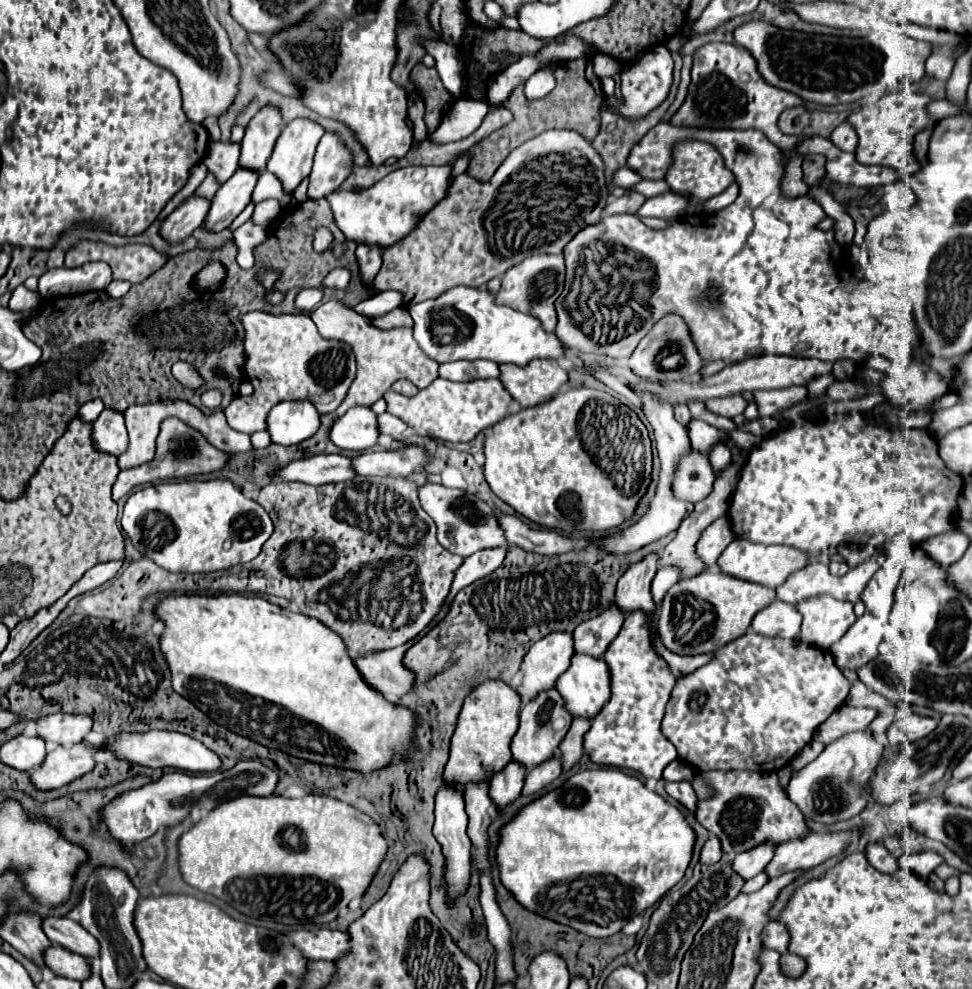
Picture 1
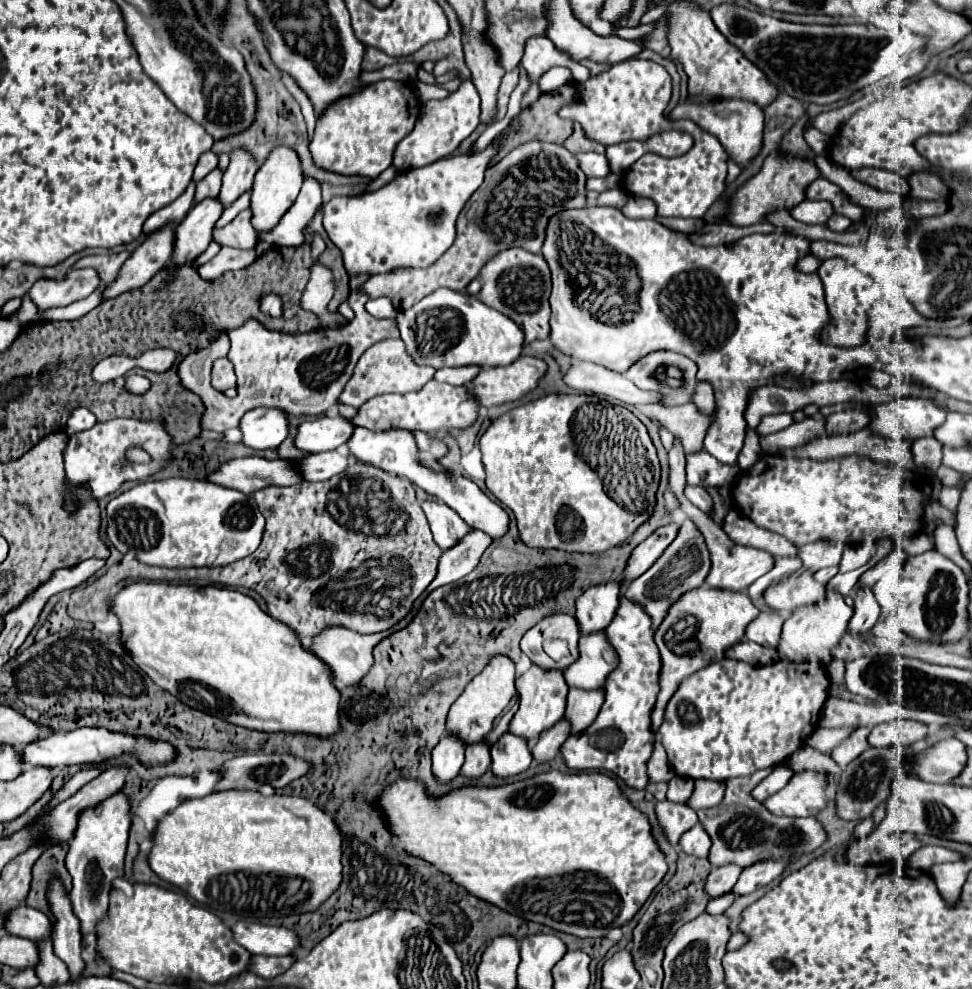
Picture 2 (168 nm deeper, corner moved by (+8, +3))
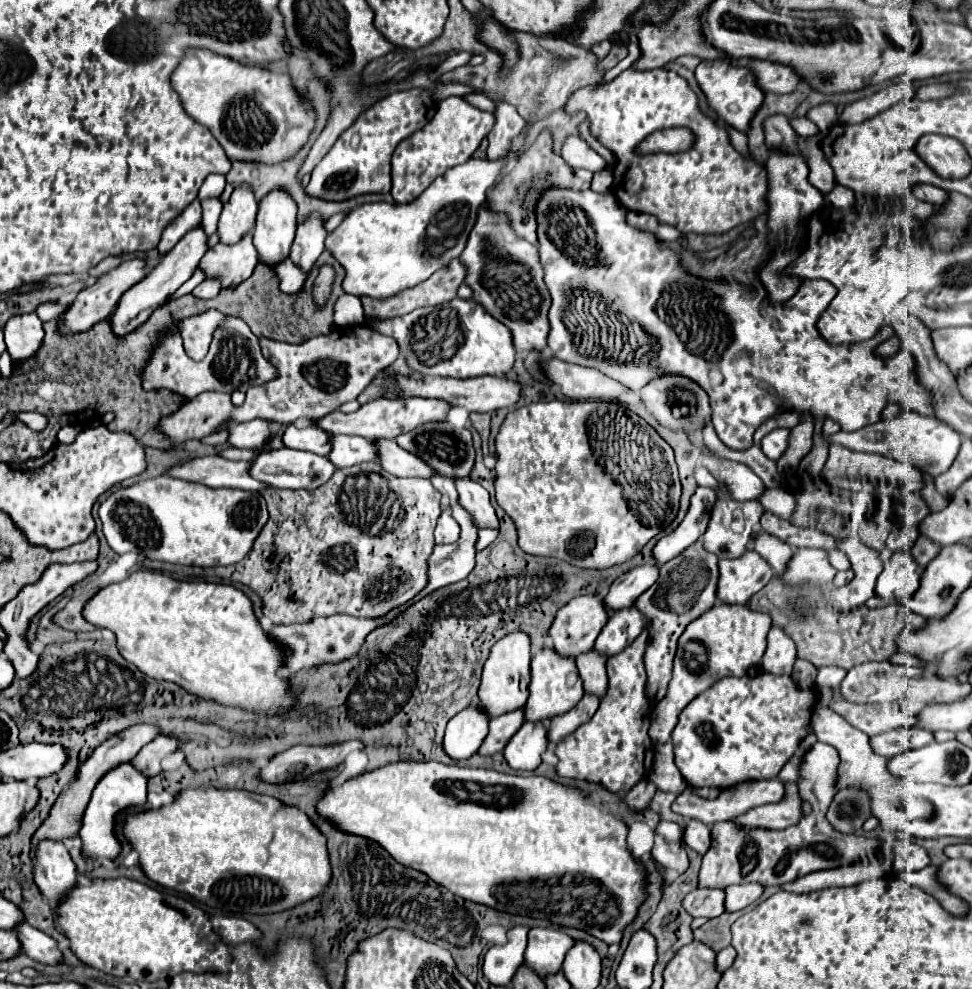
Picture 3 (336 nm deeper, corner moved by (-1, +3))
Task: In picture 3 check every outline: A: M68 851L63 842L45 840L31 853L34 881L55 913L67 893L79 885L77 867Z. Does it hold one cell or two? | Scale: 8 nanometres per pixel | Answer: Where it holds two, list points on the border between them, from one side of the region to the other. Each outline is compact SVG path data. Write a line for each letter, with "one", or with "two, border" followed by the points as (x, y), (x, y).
A: one

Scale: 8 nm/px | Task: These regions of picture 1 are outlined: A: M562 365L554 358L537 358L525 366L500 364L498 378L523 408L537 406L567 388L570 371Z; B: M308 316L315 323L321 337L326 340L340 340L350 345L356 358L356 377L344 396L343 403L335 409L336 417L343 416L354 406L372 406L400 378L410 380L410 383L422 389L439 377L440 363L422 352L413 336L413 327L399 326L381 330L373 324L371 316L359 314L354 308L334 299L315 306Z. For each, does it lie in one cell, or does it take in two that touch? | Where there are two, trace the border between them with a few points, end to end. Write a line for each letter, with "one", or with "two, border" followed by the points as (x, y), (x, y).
A: one
B: one

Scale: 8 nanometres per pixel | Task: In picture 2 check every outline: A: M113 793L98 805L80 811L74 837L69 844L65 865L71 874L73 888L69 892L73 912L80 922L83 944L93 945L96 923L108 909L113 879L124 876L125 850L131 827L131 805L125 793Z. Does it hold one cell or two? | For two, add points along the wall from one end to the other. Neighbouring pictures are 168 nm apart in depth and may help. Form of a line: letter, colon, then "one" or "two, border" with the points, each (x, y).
A: one

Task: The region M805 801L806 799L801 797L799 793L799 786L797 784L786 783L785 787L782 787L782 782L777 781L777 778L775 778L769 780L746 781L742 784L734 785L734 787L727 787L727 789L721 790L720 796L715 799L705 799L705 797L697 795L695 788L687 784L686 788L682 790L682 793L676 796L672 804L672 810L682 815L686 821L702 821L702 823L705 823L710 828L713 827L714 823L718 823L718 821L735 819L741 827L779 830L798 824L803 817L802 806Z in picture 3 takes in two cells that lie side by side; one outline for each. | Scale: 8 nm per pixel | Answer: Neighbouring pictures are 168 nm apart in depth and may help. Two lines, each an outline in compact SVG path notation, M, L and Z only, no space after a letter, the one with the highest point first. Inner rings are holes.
M775 779L746 781L742 784L734 785L734 787L727 787L721 790L720 796L715 799L705 799L701 795L697 795L695 788L687 784L682 793L676 796L672 804L672 810L675 813L682 815L687 820L702 821L712 828L714 823L718 821L726 821L735 819L739 815L743 815L754 807L775 803L782 800L785 795L785 787L782 787L782 782Z
M794 783L785 784L785 795L782 800L754 807L743 815L735 817L741 827L763 829L786 829L802 819L802 806L806 799L801 797L799 786Z

